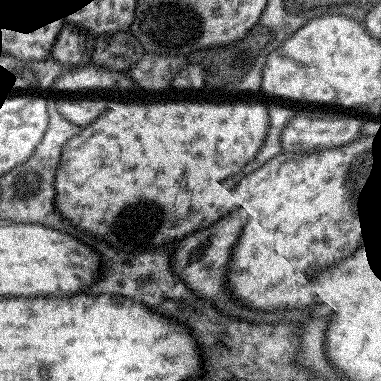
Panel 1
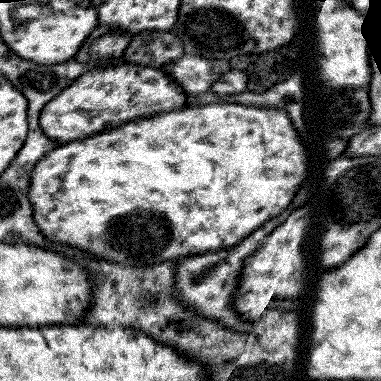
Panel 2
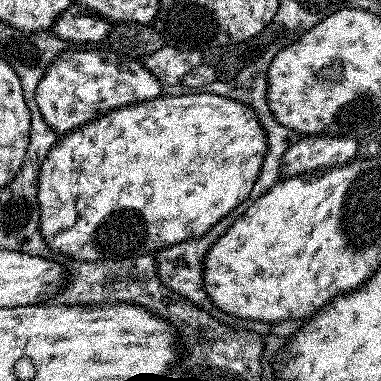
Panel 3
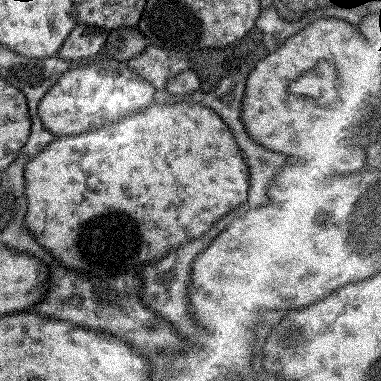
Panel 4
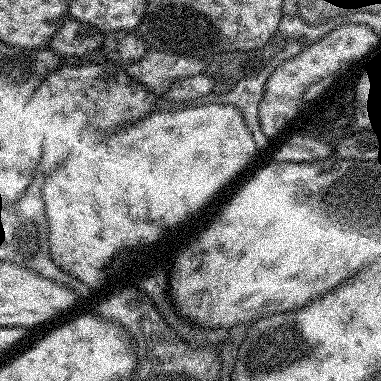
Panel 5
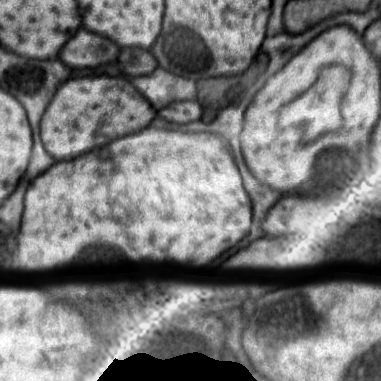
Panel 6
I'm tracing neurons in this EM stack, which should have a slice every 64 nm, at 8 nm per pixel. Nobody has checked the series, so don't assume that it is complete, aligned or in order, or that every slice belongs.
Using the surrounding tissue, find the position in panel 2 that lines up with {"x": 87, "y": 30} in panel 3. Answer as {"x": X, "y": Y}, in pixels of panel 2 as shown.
{"x": 107, "y": 48}

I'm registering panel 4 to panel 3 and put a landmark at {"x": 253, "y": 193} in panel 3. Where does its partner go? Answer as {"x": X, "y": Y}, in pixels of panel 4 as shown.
{"x": 249, "y": 202}

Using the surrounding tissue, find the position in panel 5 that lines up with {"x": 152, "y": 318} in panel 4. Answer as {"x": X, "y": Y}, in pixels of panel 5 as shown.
{"x": 142, "y": 289}

